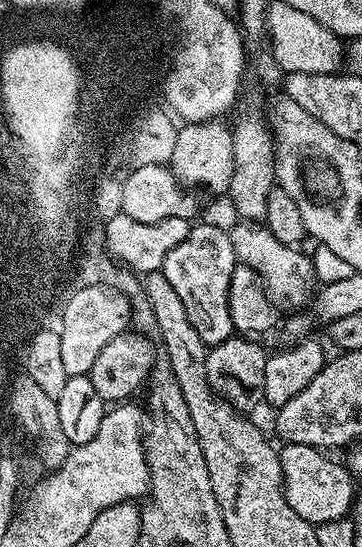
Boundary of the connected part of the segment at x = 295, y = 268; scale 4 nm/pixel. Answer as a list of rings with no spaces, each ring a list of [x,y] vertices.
[[[238,221],[235,227],[229,228],[235,257],[238,263],[247,263],[265,283],[267,292],[279,308],[302,307],[311,302],[316,295],[314,267],[310,263],[310,255],[298,247],[289,247],[276,237],[261,222]]]

